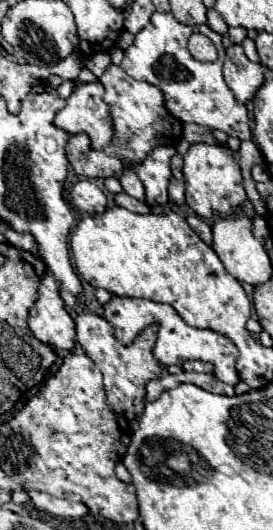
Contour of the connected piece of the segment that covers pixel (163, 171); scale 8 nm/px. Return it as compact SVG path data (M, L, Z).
M175 147L155 149L143 163L131 167L145 185L145 203L147 205L167 205L167 185L171 177L171 157L177 153Z

